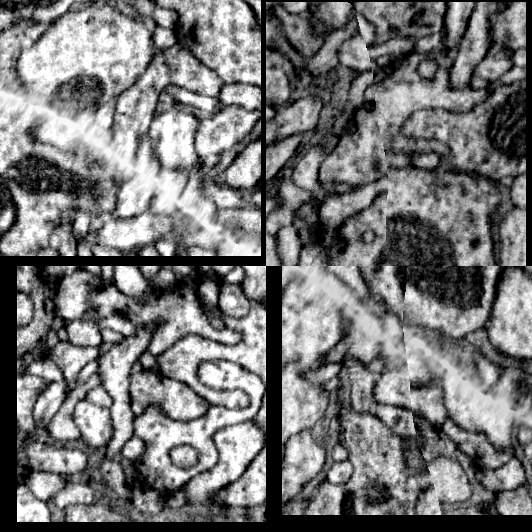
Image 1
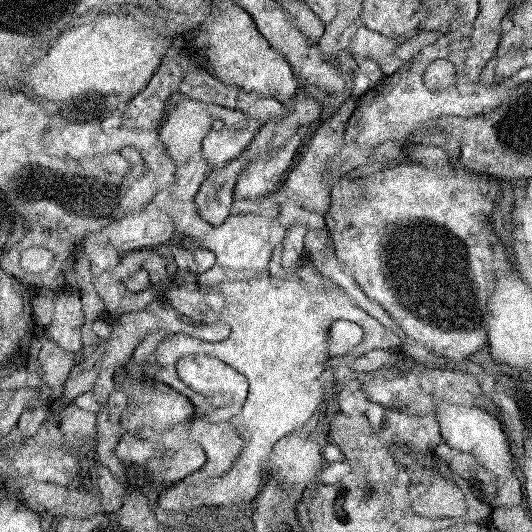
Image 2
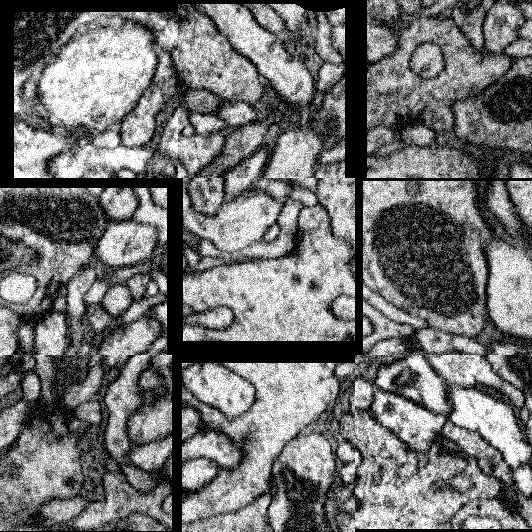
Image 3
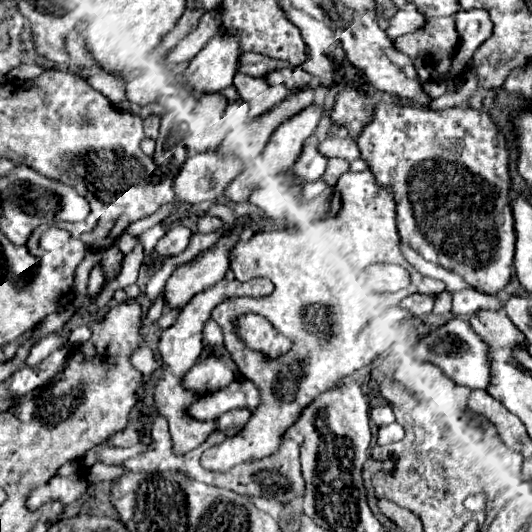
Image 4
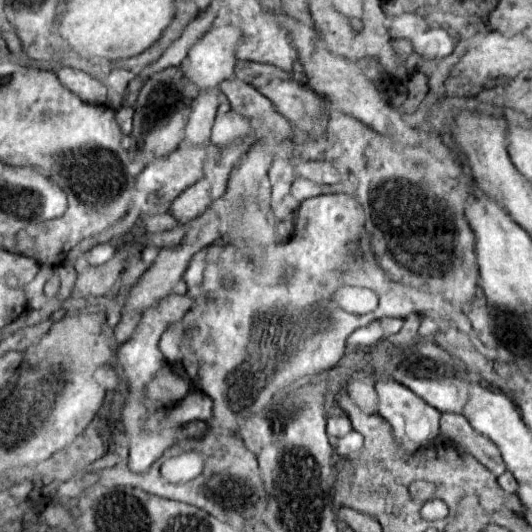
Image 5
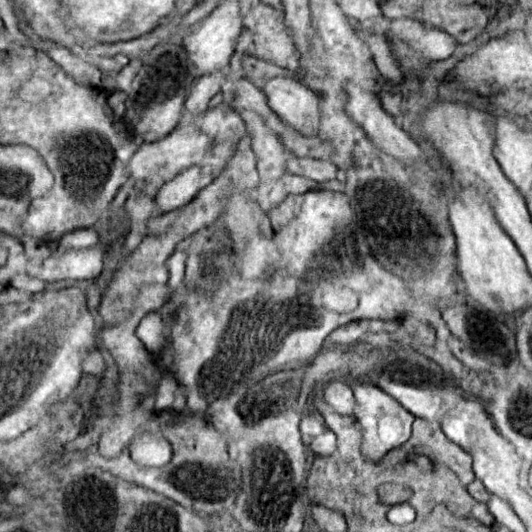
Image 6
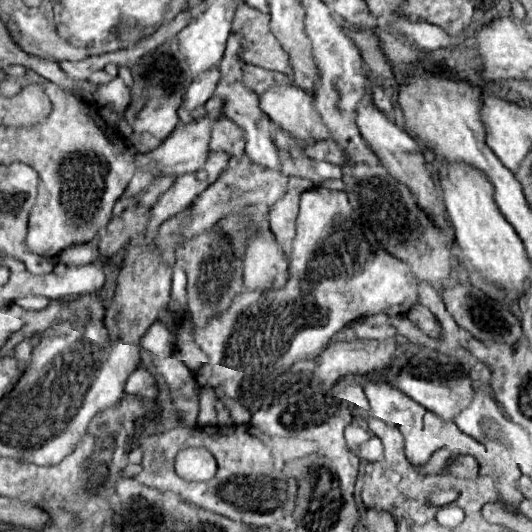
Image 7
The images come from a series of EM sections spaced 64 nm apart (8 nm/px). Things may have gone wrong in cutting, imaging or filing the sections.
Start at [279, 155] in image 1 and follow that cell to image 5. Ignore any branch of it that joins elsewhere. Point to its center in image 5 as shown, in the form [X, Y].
[251, 227]

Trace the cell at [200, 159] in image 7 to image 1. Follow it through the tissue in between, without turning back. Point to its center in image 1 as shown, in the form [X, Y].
[146, 230]

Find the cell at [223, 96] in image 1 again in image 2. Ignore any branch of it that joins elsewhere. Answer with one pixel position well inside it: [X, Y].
[256, 108]

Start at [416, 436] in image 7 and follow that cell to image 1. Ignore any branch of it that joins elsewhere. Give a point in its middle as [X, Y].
[406, 422]

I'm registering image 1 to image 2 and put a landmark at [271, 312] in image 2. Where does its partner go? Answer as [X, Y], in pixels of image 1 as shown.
[290, 309]

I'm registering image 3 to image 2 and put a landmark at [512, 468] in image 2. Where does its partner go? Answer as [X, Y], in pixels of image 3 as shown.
[519, 440]

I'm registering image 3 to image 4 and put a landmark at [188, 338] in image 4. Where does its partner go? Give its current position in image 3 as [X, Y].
[136, 386]

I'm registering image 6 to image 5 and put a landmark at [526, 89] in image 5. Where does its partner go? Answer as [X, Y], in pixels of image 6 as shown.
[519, 99]

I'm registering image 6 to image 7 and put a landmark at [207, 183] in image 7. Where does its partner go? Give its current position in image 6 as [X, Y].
[211, 177]

